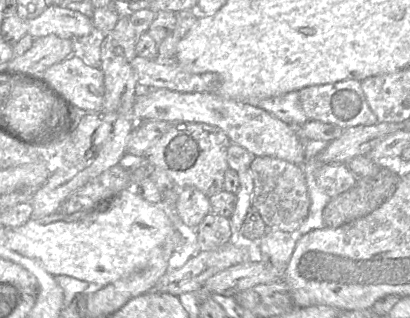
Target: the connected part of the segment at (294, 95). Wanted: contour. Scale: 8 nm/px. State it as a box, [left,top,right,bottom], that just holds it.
[252,91,309,129]

